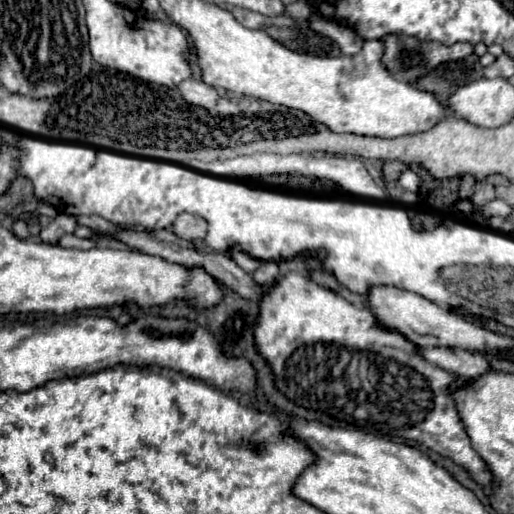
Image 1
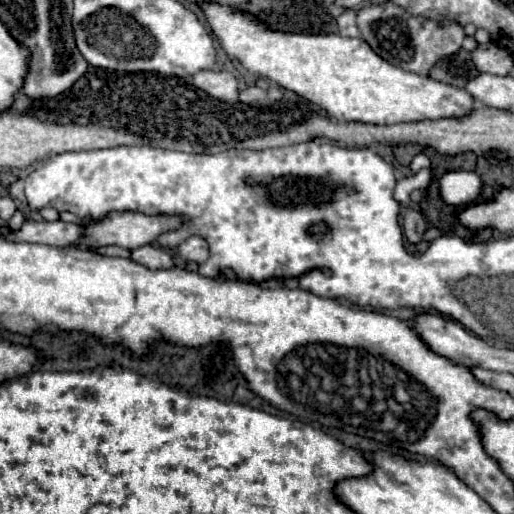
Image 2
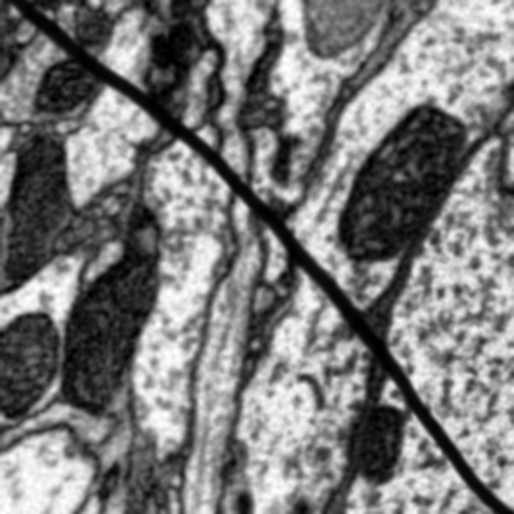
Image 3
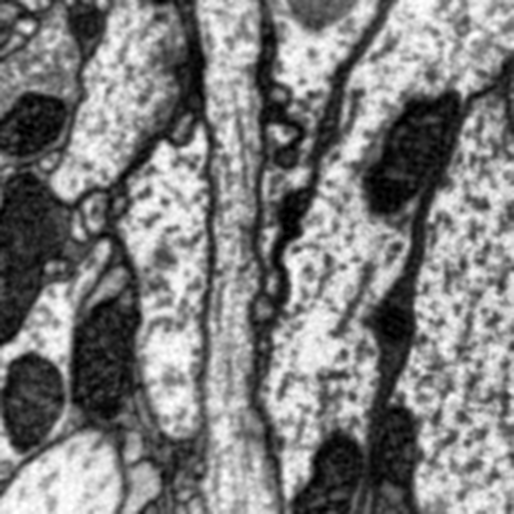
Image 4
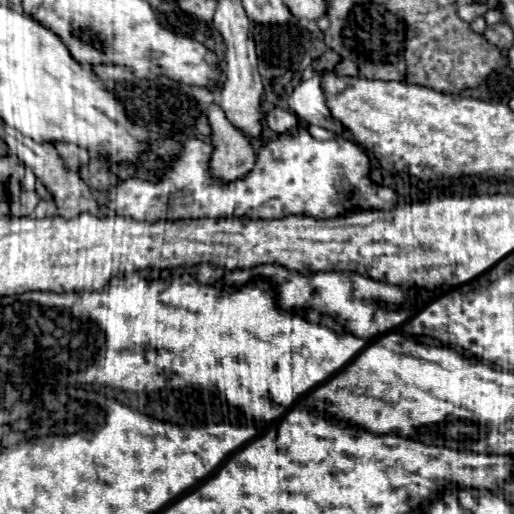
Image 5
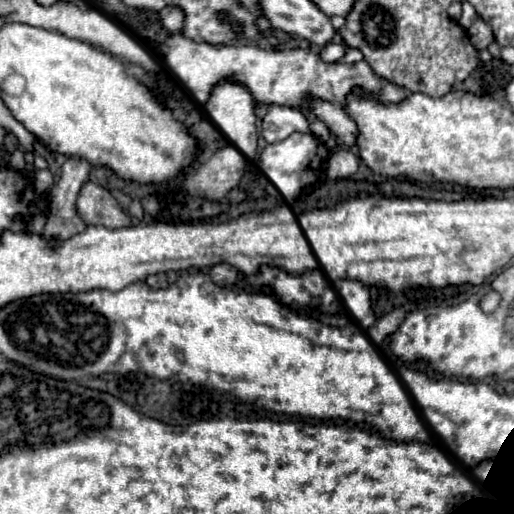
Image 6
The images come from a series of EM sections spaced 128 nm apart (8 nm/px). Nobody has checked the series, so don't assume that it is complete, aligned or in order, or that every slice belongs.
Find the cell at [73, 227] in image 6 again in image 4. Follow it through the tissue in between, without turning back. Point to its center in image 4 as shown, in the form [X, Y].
[134, 449]

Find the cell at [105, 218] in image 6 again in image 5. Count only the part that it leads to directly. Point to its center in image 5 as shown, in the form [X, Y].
[73, 197]

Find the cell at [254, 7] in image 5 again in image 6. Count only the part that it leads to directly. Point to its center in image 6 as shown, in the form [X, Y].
[291, 11]

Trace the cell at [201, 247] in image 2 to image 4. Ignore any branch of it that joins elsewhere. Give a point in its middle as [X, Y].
[266, 307]

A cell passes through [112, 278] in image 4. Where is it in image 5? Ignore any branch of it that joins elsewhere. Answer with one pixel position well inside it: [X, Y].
[232, 154]

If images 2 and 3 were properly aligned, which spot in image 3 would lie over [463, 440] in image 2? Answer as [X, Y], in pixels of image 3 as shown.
[461, 85]

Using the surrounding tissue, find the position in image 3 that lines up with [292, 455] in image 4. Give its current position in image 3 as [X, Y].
[279, 451]

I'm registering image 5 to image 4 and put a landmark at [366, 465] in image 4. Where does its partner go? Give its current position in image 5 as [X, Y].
[51, 374]

